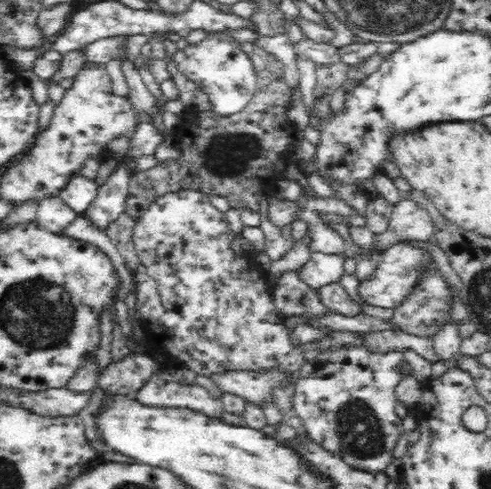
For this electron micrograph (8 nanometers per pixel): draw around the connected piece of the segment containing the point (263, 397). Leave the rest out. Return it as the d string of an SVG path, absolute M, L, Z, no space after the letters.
M244 369L210 372L208 377L220 391L234 393L247 401L259 405L262 401L271 401L271 389L291 374L278 371L254 372Z

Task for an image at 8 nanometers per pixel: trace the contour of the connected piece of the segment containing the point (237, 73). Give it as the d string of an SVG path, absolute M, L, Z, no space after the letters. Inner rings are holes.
M210 32L199 44L188 45L173 56L179 72L208 94L211 108L224 115L242 110L259 86L250 59L237 47L237 42L232 40L225 33Z

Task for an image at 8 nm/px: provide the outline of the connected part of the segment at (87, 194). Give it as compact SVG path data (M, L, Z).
M79 171L72 172L68 182L60 188L58 194L64 202L71 206L77 213L86 210L97 194L98 184Z

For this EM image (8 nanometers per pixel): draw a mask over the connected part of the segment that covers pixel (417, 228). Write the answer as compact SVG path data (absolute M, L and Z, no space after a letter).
M404 197L394 204L388 230L376 238L374 249L383 252L399 241L428 241L432 237L433 220L428 211Z

